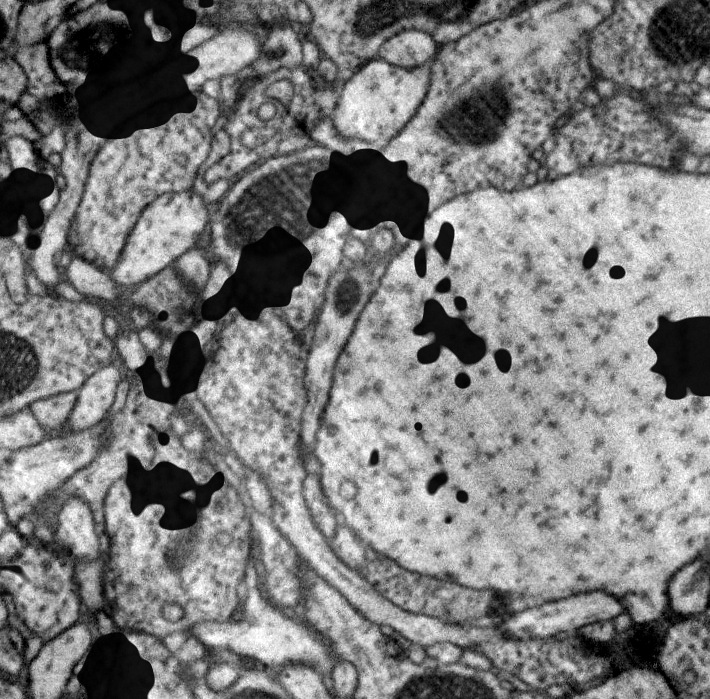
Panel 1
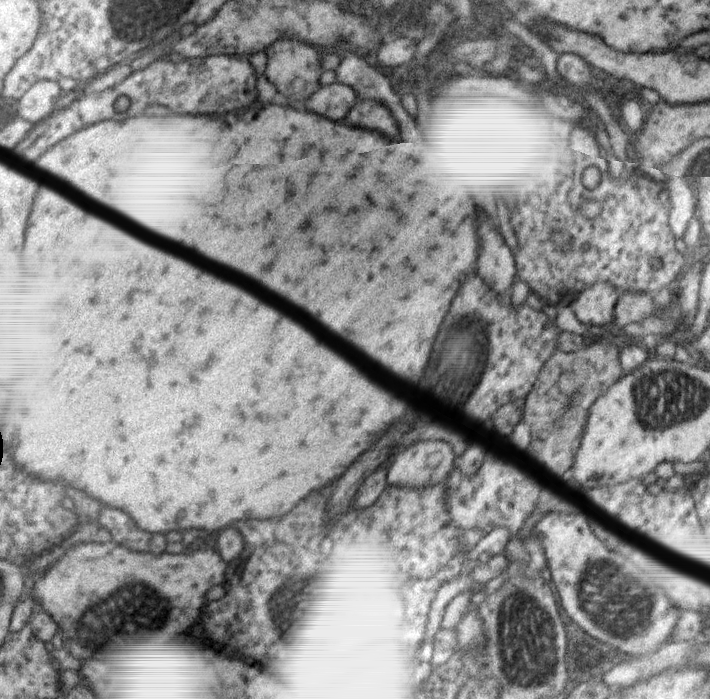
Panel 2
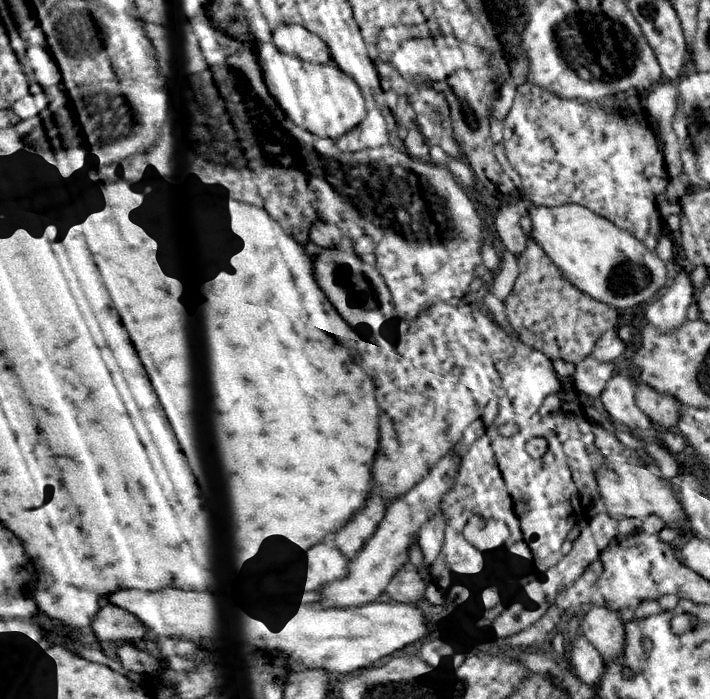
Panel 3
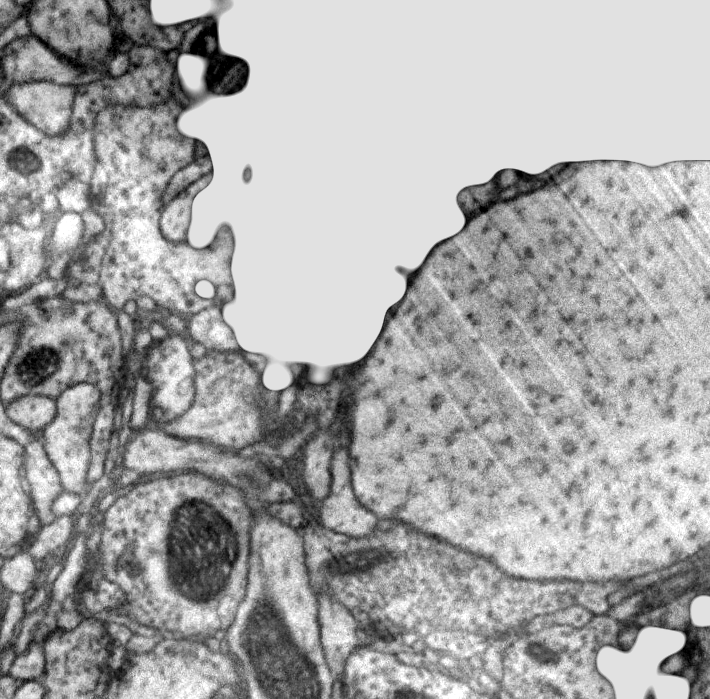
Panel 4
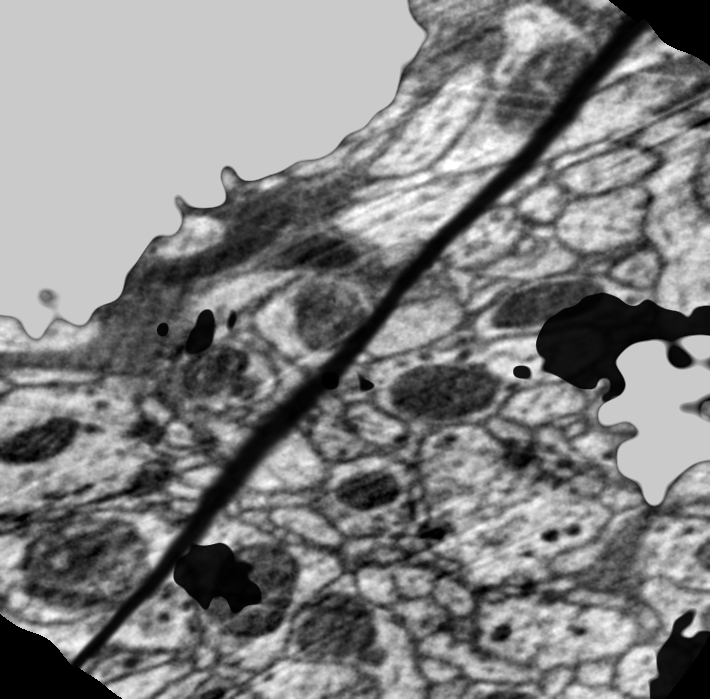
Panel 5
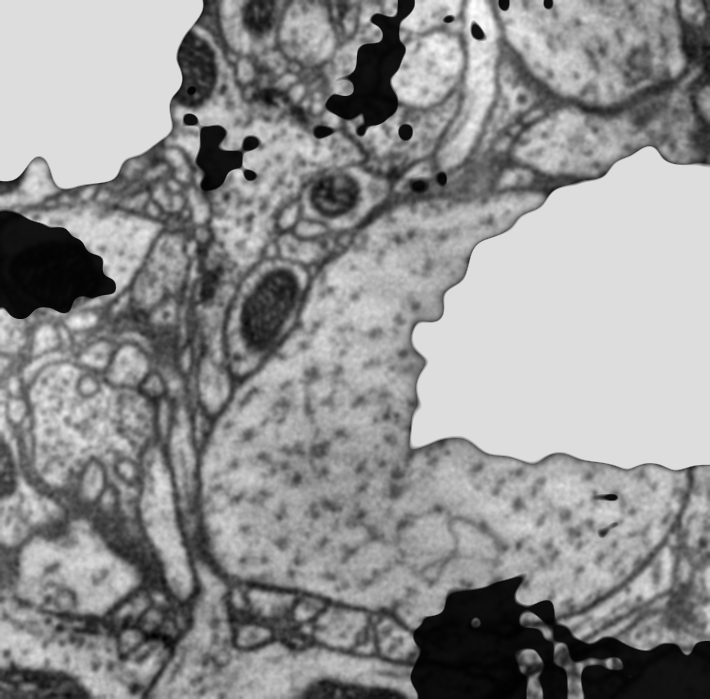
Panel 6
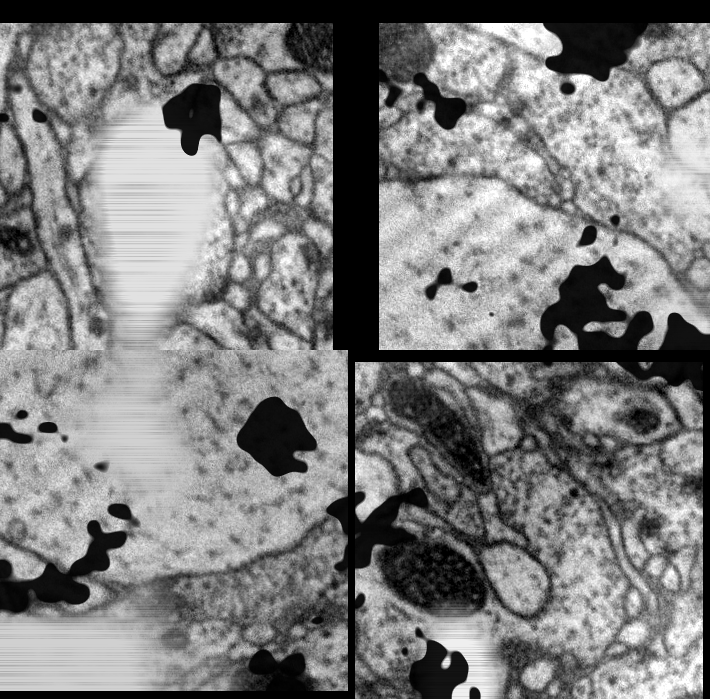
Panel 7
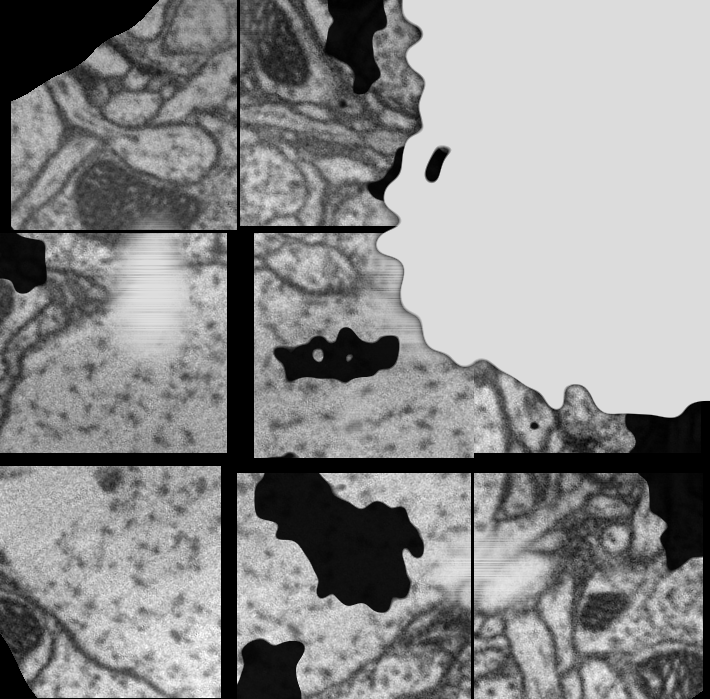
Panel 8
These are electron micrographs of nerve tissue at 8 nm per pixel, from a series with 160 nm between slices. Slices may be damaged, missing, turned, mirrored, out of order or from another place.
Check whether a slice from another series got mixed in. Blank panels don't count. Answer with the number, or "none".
5

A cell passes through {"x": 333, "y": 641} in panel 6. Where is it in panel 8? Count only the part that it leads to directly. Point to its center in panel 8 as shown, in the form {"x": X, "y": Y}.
{"x": 532, "y": 646}

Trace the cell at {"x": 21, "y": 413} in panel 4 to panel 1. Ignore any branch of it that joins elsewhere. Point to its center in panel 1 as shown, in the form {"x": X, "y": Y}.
{"x": 53, "y": 414}

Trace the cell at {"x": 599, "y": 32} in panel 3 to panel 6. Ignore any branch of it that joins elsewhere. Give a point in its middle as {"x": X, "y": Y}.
{"x": 256, "y": 158}

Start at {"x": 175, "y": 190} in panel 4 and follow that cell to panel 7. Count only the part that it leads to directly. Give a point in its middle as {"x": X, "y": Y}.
{"x": 496, "y": 530}

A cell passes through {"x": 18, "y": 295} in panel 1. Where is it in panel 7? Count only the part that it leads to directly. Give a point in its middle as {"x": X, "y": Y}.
{"x": 693, "y": 614}

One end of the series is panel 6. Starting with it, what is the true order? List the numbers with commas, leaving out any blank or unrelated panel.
6, 2, 8, 3, 1, 7, 4

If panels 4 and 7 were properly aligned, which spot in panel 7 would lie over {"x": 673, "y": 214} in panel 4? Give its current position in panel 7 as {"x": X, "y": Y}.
{"x": 414, "y": 236}

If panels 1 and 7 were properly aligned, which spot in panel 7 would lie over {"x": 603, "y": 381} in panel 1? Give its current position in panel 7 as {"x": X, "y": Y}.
{"x": 99, "y": 372}

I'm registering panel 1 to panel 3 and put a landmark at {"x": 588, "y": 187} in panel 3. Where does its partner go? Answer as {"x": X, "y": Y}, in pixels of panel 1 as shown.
{"x": 132, "y": 178}

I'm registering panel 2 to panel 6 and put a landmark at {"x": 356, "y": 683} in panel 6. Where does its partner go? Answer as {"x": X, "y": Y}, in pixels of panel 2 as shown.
{"x": 284, "y": 25}

